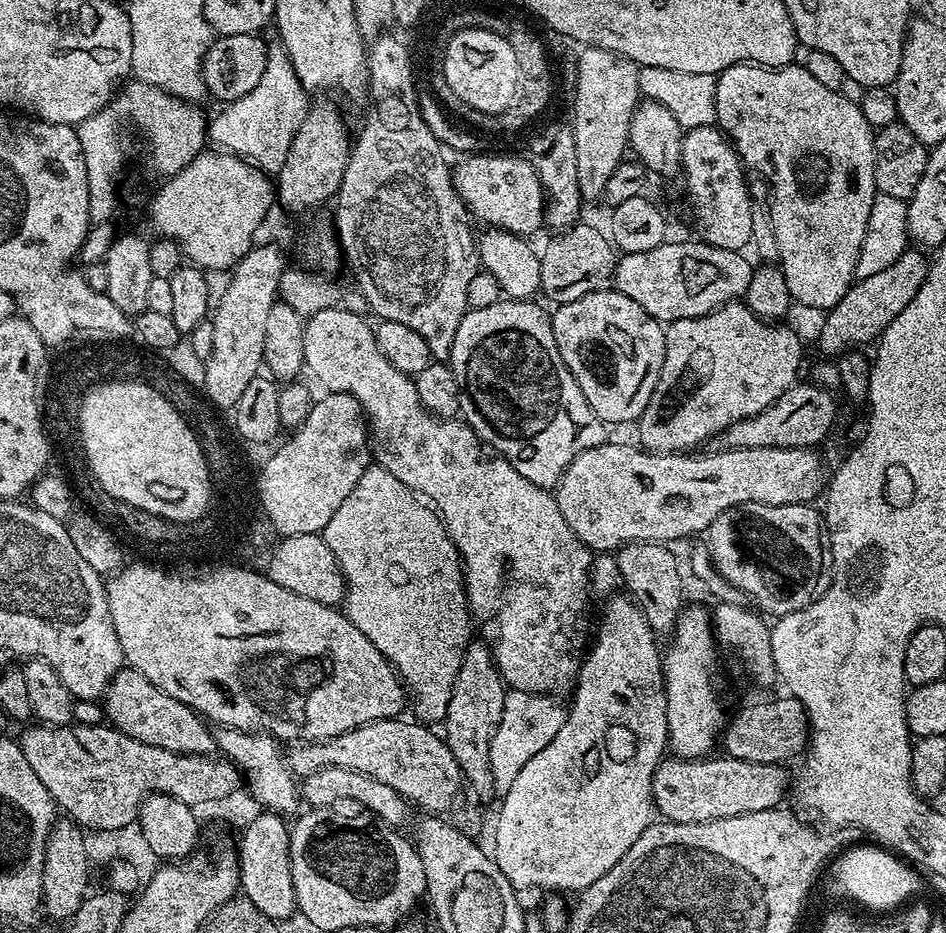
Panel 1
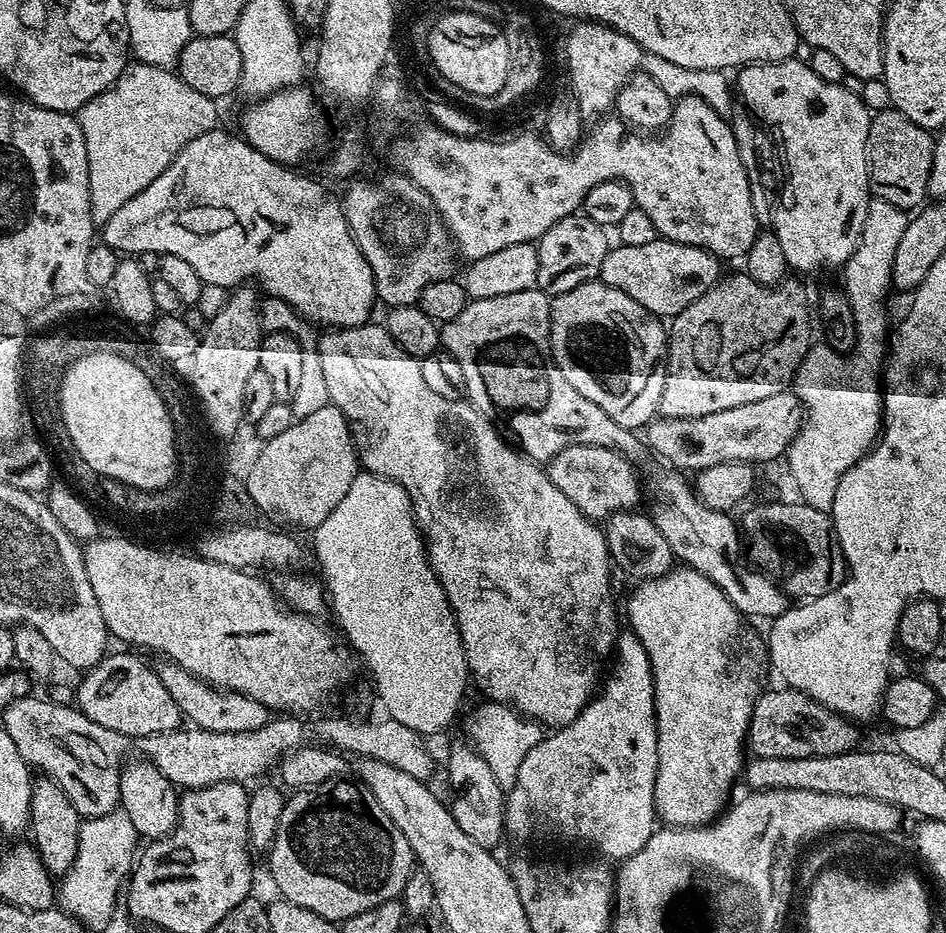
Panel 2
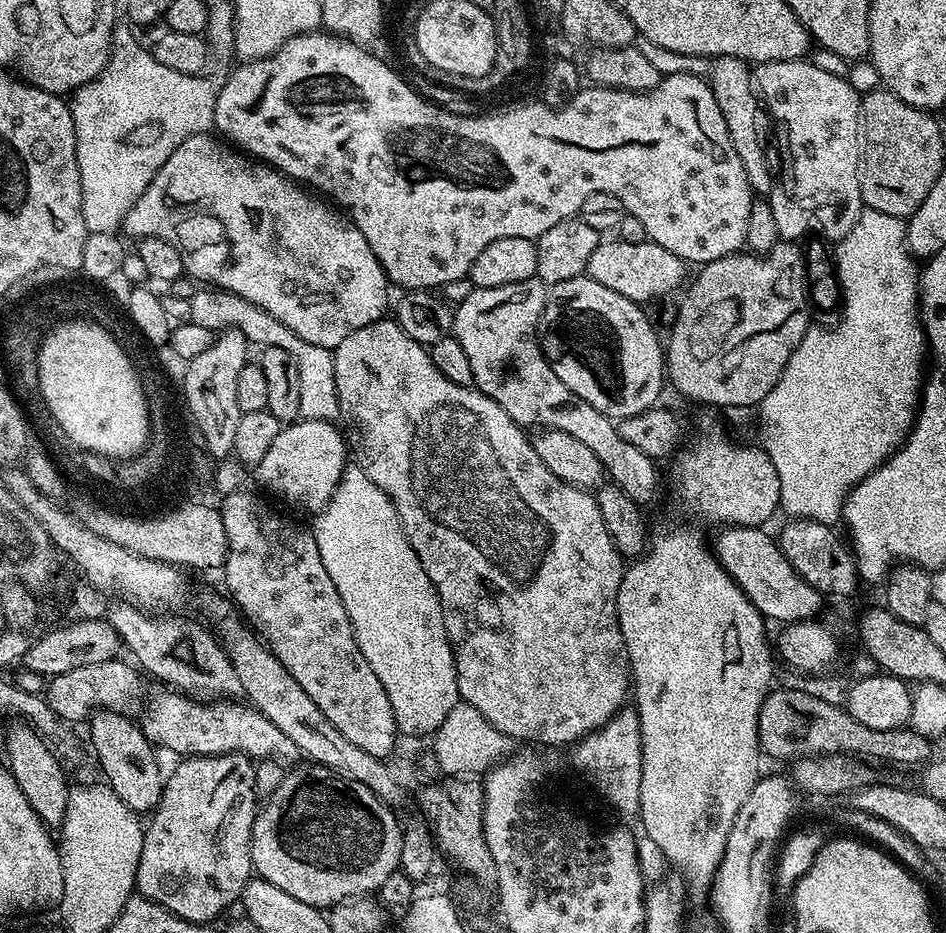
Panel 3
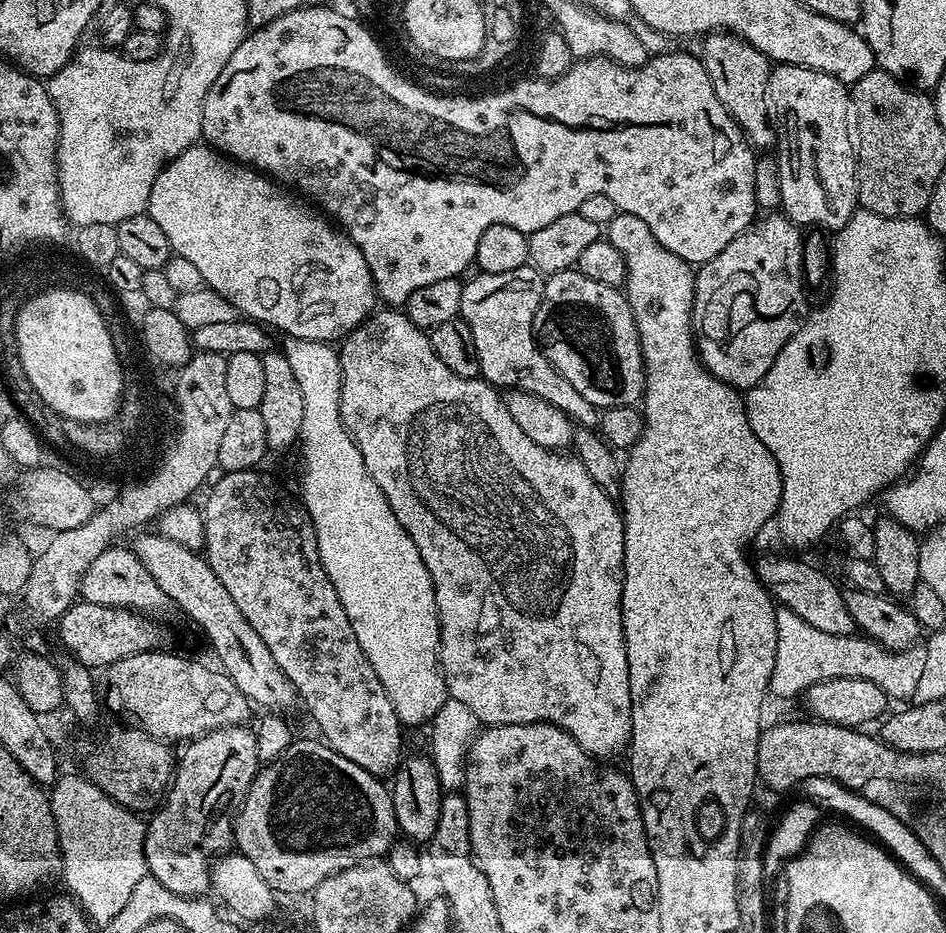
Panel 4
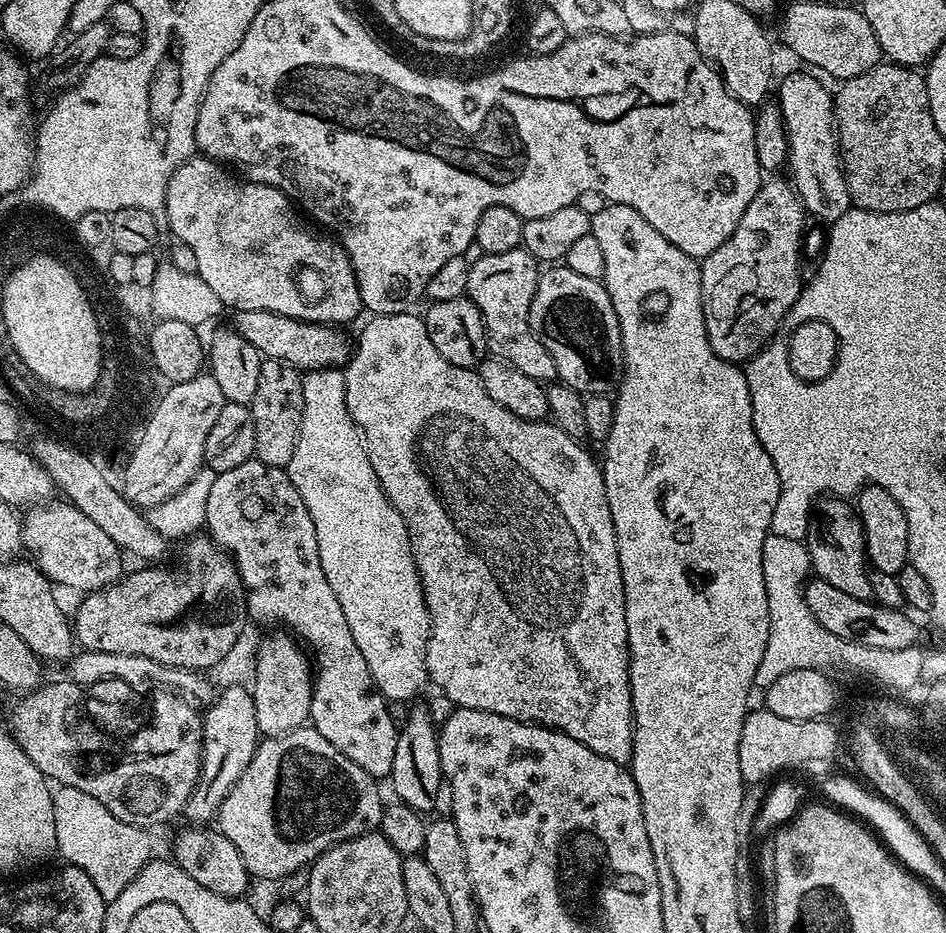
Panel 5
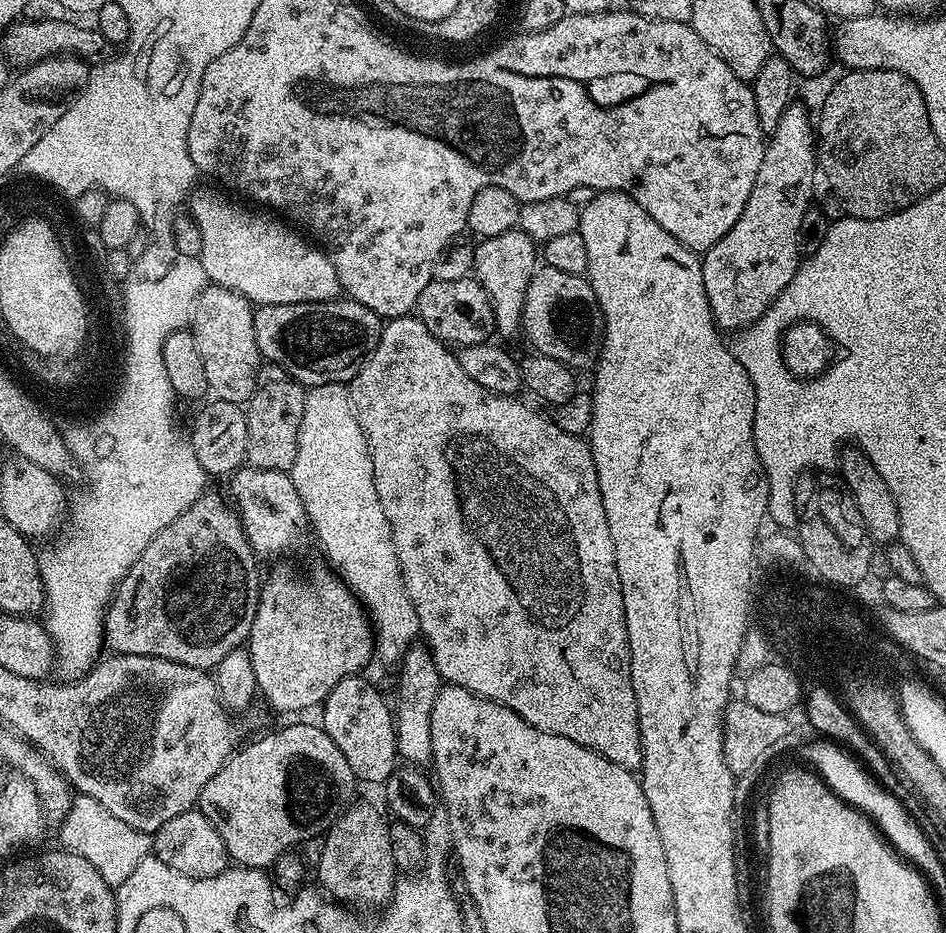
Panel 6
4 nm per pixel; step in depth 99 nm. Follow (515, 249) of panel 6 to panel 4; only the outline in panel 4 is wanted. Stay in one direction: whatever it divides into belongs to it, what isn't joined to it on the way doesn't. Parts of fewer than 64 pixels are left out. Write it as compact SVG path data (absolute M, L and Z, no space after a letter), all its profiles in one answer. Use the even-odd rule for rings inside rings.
M527 263L518 270L505 270L502 274L477 271L475 275L473 280L463 281L459 319L465 320L470 326L470 334L474 334L480 376L497 390L517 388L544 398L550 406L558 406L558 410L565 412L577 425L595 425L598 409L586 402L586 398L554 370L536 339L534 325L536 311L544 297L545 273Z

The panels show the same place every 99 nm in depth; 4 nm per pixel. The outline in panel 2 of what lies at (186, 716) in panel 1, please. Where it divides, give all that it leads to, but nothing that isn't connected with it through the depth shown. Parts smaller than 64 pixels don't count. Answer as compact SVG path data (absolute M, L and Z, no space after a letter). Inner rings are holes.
M131 651L114 652L105 655L103 660L83 673L84 681L75 685L75 707L79 708L82 714L86 714L90 722L98 722L98 726L106 726L106 730L114 730L129 738L147 738L163 732L175 732L182 724L180 707L178 702L174 702L174 698L170 698L170 690L162 686L159 671L143 664L138 657L131 656L136 655Z

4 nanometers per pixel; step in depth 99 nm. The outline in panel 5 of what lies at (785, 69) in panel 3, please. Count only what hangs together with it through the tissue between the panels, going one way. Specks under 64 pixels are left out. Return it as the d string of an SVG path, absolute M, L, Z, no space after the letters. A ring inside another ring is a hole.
M792 72L784 81L779 81L780 97L778 103L784 121L786 122L786 134L788 135L788 162L787 167L792 168L791 183L794 185L797 194L800 195L800 203L804 205L804 211L809 217L817 216L820 220L831 222L842 218L848 209L853 207L850 198L848 183L844 177L844 166L840 159L840 142L838 129L834 115L834 96L831 91L824 89L823 79L815 80L804 72Z

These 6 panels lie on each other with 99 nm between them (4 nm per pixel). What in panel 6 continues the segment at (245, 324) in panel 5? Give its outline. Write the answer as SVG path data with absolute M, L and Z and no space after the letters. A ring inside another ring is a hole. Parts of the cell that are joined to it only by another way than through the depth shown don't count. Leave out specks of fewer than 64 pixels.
M337 298L322 302L298 302L297 304L261 304L252 313L254 338L258 342L261 357L269 364L282 366L299 384L317 388L323 384L347 385L358 374L365 358L378 346L382 317L362 306L362 302Z

